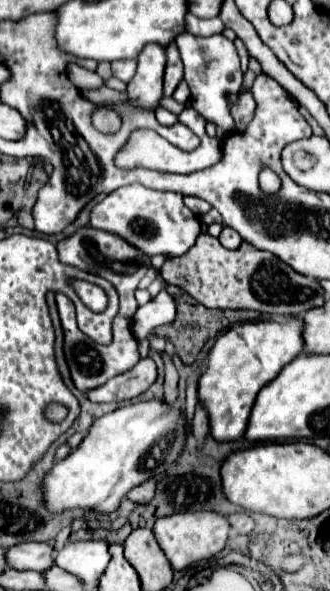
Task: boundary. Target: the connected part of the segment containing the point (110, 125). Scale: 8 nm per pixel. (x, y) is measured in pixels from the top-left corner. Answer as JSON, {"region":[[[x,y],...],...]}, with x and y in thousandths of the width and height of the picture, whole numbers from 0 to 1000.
{"region":[[[300,176],[300,186],[282,193],[282,213],[300,223],[342,227],[342,223],[361,220],[361,210],[367,210],[361,193],[348,193],[342,186],[330,186],[330,176]]]}

